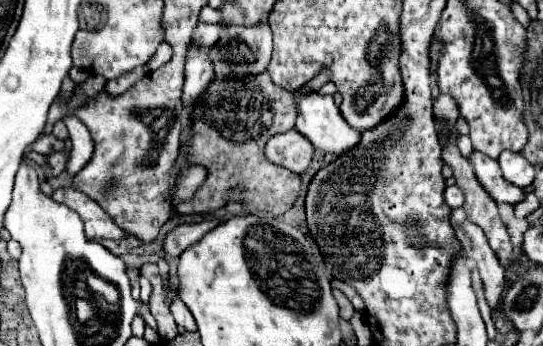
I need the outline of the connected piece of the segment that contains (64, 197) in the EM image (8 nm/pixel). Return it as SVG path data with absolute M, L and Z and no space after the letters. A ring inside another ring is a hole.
M58 188L52 196L56 202L66 204L68 208L72 208L74 212L80 214L80 218L84 220L86 226L86 234L92 240L102 240L102 238L110 238L110 240L122 240L128 234L86 194L74 190L74 188Z

